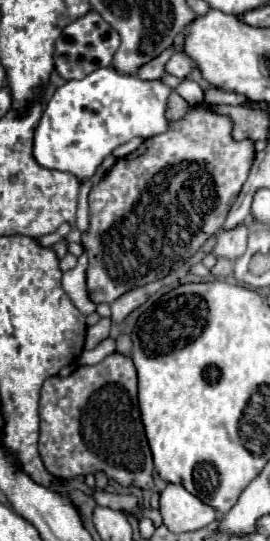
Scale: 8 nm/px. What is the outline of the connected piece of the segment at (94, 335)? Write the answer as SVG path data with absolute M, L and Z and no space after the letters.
M100 318L98 324L94 324L94 326L88 328L88 332L86 332L86 344L84 344L86 350L92 350L98 342L102 342L108 336L110 322L112 322L110 318Z

